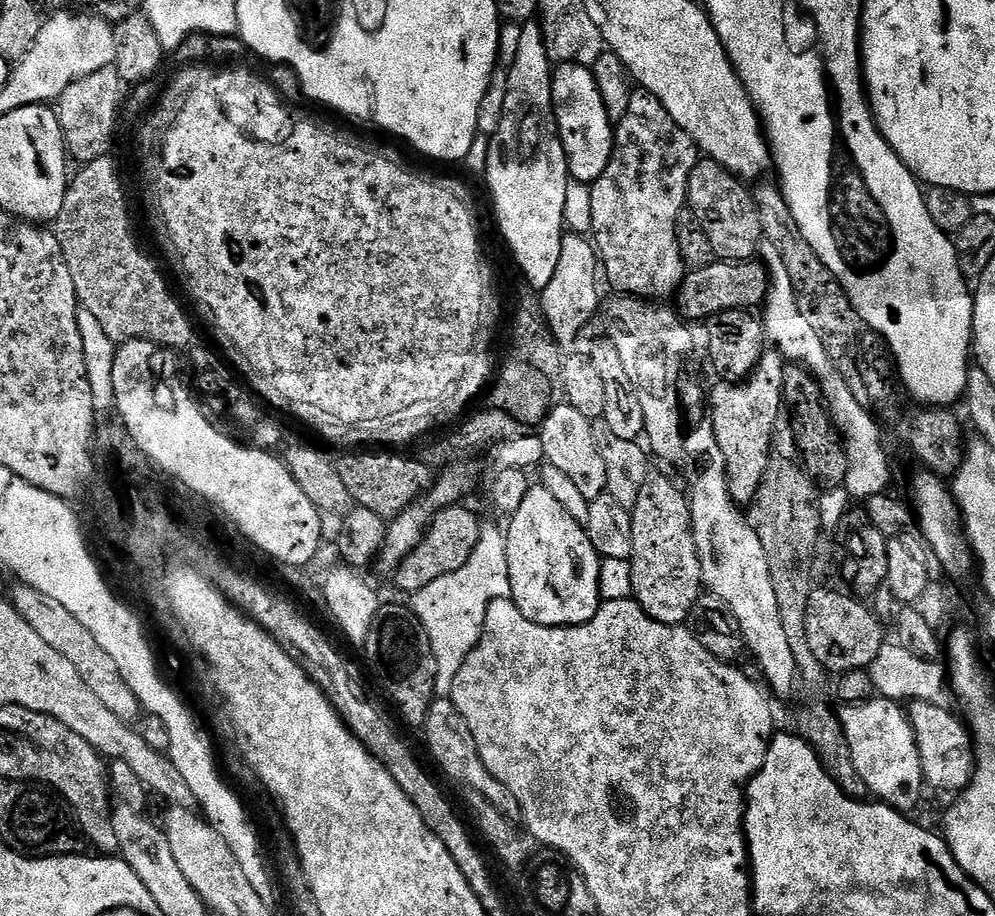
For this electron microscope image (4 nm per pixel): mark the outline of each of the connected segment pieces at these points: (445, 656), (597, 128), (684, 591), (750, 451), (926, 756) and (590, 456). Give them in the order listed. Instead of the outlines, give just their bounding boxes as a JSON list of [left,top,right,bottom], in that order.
[[414,527,508,697],[552,64,614,186],[632,479,702,625],[710,350,786,505],[910,701,974,794],[538,402,607,501]]

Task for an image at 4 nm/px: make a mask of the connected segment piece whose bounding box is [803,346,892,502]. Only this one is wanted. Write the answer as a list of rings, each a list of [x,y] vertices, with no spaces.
[[[808,346],[803,349],[806,366],[814,366],[812,375],[815,376],[819,386],[828,386],[830,394],[822,394],[822,398],[832,398],[826,405],[827,410],[836,410],[838,414],[831,416],[836,423],[836,431],[844,441],[844,449],[848,451],[848,473],[843,482],[843,487],[848,491],[853,501],[865,502],[872,496],[882,495],[889,491],[888,483],[892,480],[892,468],[888,465],[888,452],[884,449],[884,436],[876,425],[877,417],[854,398],[850,386],[846,386],[846,378],[838,374],[834,362],[824,355],[816,346]]]

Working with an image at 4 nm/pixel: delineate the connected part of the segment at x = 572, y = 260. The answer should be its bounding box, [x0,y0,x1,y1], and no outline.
[540,233,602,351]

